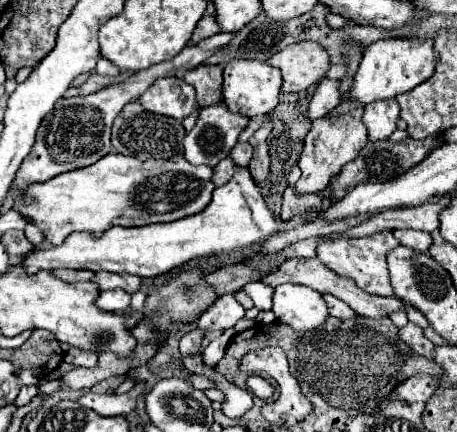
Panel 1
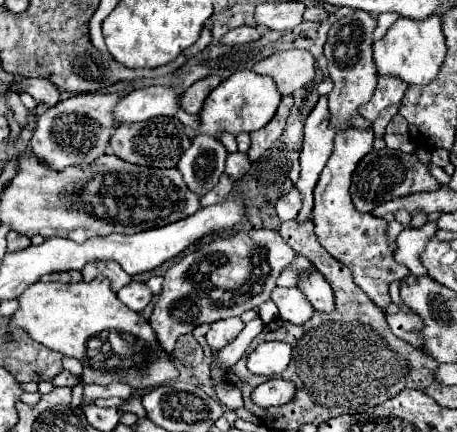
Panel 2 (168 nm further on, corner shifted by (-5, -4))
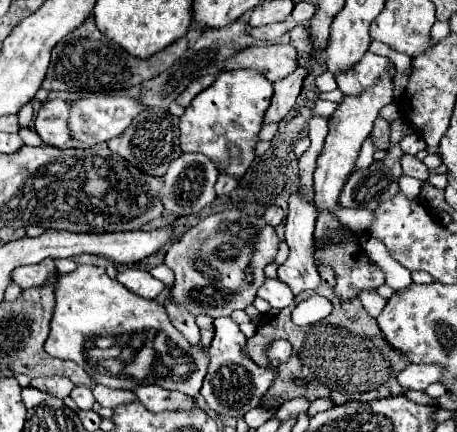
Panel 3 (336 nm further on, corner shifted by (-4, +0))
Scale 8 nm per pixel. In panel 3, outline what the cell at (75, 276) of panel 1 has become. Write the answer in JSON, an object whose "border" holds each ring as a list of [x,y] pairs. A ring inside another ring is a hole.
{"border":[[[48,258],[40,264],[34,264],[34,266],[20,266],[12,272],[12,280],[22,288],[44,286],[54,276],[58,276],[58,270],[56,270],[56,264],[52,258]]]}

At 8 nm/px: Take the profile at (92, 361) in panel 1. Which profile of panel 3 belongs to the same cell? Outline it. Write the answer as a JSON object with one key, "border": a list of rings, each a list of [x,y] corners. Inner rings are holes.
{"border":[[[52,376],[52,378],[36,378],[30,382],[30,386],[38,388],[38,390],[44,390],[44,392],[50,392],[54,394],[56,398],[66,398],[70,394],[70,390],[74,388],[72,380],[70,378],[64,378],[64,376]]]}

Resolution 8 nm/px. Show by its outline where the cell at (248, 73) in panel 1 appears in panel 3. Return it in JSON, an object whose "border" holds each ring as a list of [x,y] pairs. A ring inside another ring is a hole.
{"border":[[[244,68],[222,72],[216,82],[200,92],[180,118],[180,148],[182,152],[206,154],[220,172],[242,176],[254,160],[256,134],[262,128],[264,112],[270,106],[272,84],[264,74]]]}

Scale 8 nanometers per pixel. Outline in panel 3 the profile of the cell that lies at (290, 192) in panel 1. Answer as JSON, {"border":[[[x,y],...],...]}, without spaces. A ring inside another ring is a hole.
{"border":[[[320,266],[318,272],[322,276],[322,286],[310,294],[320,294],[334,304],[334,312],[330,316],[326,316],[324,320],[312,326],[296,326],[290,314],[300,301],[310,296],[302,292],[295,297],[291,306],[280,310],[278,316],[260,324],[256,334],[246,342],[246,354],[258,366],[268,366],[264,348],[272,340],[286,338],[292,344],[292,356],[288,364],[278,368],[276,382],[272,382],[272,386],[268,388],[268,394],[264,394],[260,406],[264,406],[270,400],[284,404],[292,398],[306,398],[308,402],[314,402],[318,398],[328,398],[332,400],[332,404],[346,404],[352,400],[370,402],[370,400],[402,394],[404,388],[396,382],[396,374],[400,374],[400,370],[404,370],[404,366],[410,364],[408,358],[404,358],[398,350],[394,350],[394,346],[388,346],[388,342],[384,342],[382,330],[378,328],[376,320],[366,312],[364,306],[360,306],[358,296],[352,302],[340,302],[340,298],[336,298],[336,274],[332,274],[332,268]],[[294,378],[302,378],[306,386],[294,386],[292,384]]]}

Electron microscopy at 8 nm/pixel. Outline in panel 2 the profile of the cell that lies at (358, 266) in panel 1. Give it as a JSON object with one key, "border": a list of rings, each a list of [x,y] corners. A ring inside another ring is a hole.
{"border":[[[349,126],[343,132],[337,132],[333,154],[321,172],[321,178],[315,186],[315,208],[313,208],[313,222],[315,222],[315,236],[319,244],[339,262],[343,262],[351,272],[355,284],[369,296],[369,300],[379,306],[381,310],[387,308],[391,302],[389,298],[389,284],[393,280],[405,278],[409,274],[407,266],[397,264],[391,248],[385,240],[385,228],[387,222],[381,218],[375,218],[371,214],[361,214],[355,210],[349,186],[351,186],[351,174],[361,162],[365,154],[373,150],[373,130],[371,128],[355,128]]]}

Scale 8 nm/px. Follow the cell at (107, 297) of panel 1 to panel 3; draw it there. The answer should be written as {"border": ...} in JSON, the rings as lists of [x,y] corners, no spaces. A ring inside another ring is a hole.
{"border":[[[132,268],[132,270],[124,270],[116,276],[116,280],[126,286],[130,292],[134,292],[136,296],[140,298],[156,298],[162,290],[164,290],[164,284],[156,278],[150,276],[150,272],[146,270],[138,270],[138,268]]]}

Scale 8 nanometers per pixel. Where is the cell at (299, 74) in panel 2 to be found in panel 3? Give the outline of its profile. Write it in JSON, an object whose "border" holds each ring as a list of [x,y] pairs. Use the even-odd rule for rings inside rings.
{"border":[[[272,44],[272,46],[250,46],[236,56],[232,56],[224,70],[234,68],[252,68],[264,74],[270,82],[286,78],[292,70],[298,68],[296,48],[290,44]]]}

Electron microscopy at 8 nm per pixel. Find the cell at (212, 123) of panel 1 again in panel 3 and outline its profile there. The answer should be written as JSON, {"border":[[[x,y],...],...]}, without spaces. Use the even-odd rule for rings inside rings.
{"border":[[[204,154],[178,156],[168,168],[164,176],[164,188],[160,192],[160,198],[164,202],[164,216],[170,212],[178,212],[180,216],[200,212],[204,206],[208,206],[216,198],[216,192],[214,192],[216,178],[218,178],[216,164],[210,158],[204,158]]]}

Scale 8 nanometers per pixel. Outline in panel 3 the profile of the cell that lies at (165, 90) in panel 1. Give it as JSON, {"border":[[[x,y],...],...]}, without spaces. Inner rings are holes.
{"border":[[[88,96],[82,100],[76,100],[72,104],[70,112],[70,130],[72,138],[84,144],[96,144],[96,142],[106,142],[118,134],[124,132],[124,128],[140,114],[146,106],[132,98],[132,96]]]}

